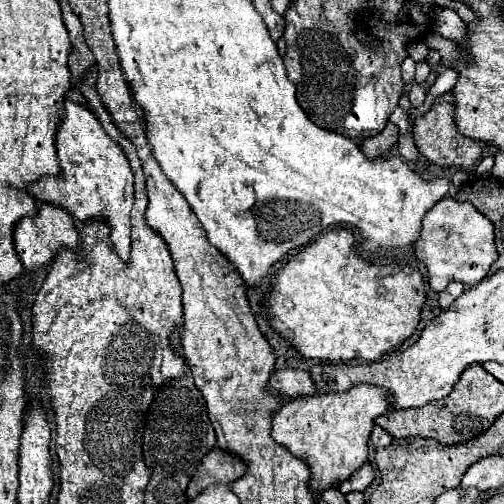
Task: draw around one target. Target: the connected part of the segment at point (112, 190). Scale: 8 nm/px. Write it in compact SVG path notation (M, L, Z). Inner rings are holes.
M64 100L64 118L56 130L56 152L60 174L44 176L38 182L28 184L30 196L58 204L68 210L76 220L90 218L108 220L116 252L126 262L130 254L130 210L134 204L134 176L122 148L104 132L96 116L82 104Z

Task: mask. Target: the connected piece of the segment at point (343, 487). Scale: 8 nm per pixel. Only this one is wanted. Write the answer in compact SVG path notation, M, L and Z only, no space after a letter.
M366 462L364 466L360 466L348 480L344 480L344 482L340 482L338 484L338 490L342 492L342 494L348 494L348 492L354 492L354 490L366 490L370 484L372 484L372 480L374 480L374 470L372 470L372 466Z

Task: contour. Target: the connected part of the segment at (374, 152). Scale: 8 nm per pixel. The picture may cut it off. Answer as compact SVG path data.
M386 124L380 134L370 136L362 142L362 150L366 150L366 156L376 158L376 156L384 154L386 150L390 150L396 142L398 142L398 126Z

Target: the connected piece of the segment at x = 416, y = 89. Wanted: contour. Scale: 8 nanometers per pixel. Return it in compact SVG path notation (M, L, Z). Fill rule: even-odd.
M414 84L414 86L410 88L410 94L408 94L408 98L410 98L412 106L420 108L420 106L424 104L424 98L426 98L426 92L424 92L424 88L422 88L420 84Z

